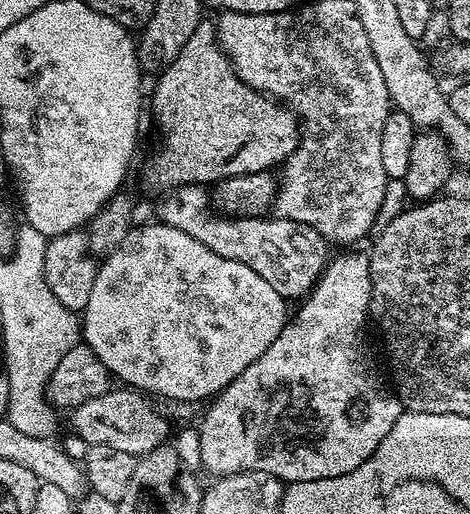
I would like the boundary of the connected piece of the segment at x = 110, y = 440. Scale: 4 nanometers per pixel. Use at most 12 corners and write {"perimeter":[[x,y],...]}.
{"perimeter":[[134,389],[70,412],[90,446],[141,456],[164,446],[167,419]]}

